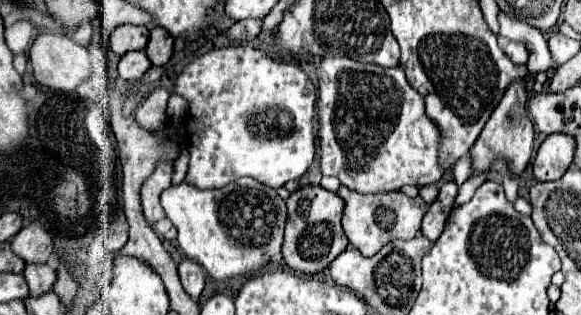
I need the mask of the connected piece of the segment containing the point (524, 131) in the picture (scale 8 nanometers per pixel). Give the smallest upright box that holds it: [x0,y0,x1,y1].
[470,79,534,177]

